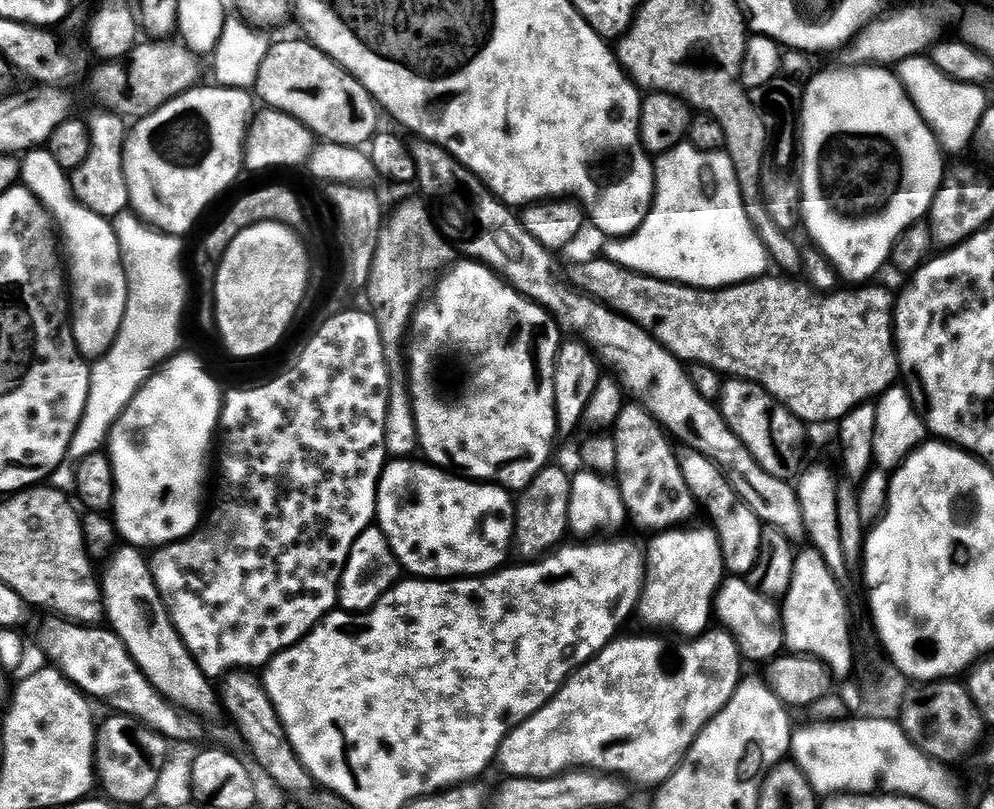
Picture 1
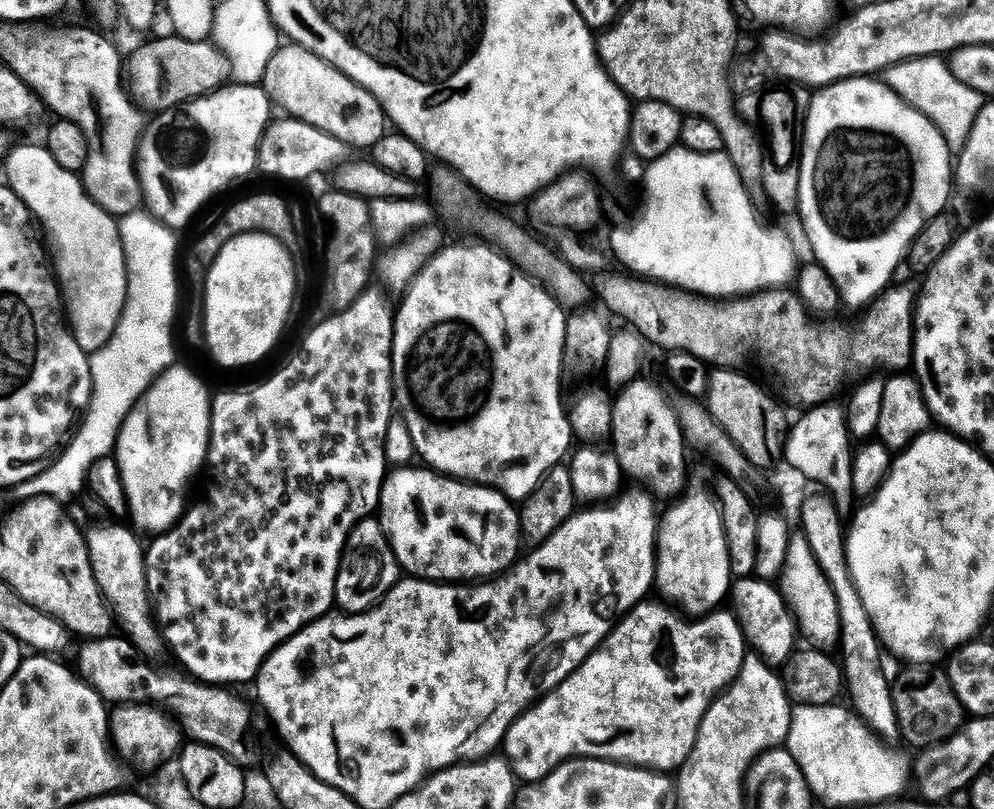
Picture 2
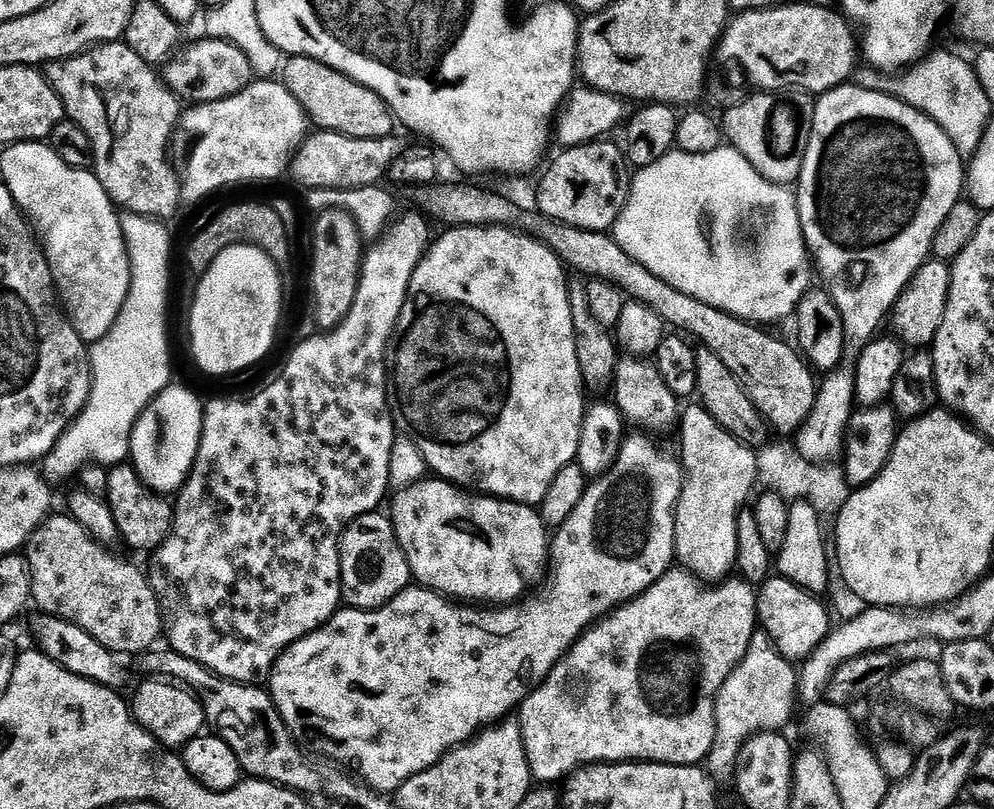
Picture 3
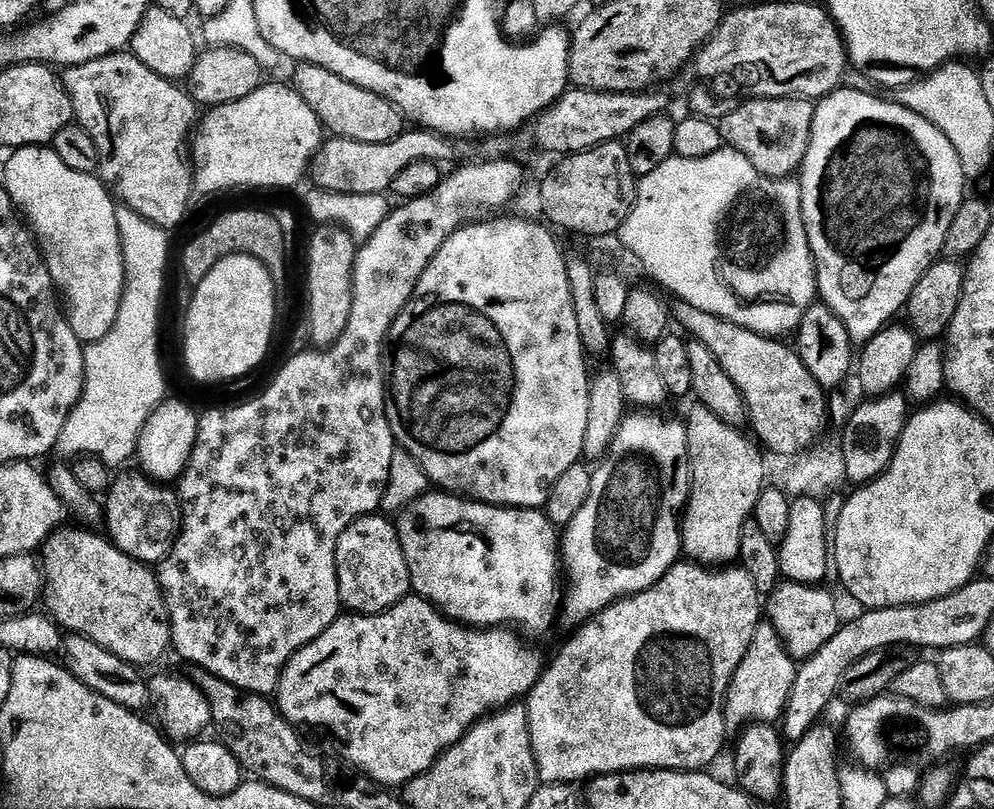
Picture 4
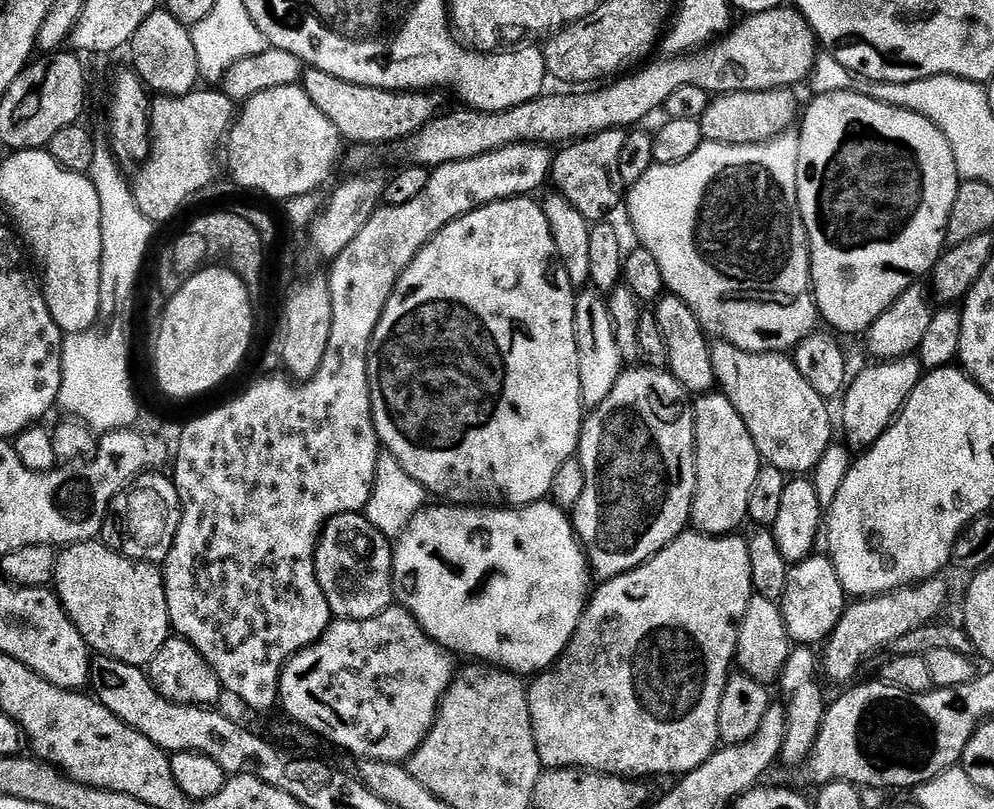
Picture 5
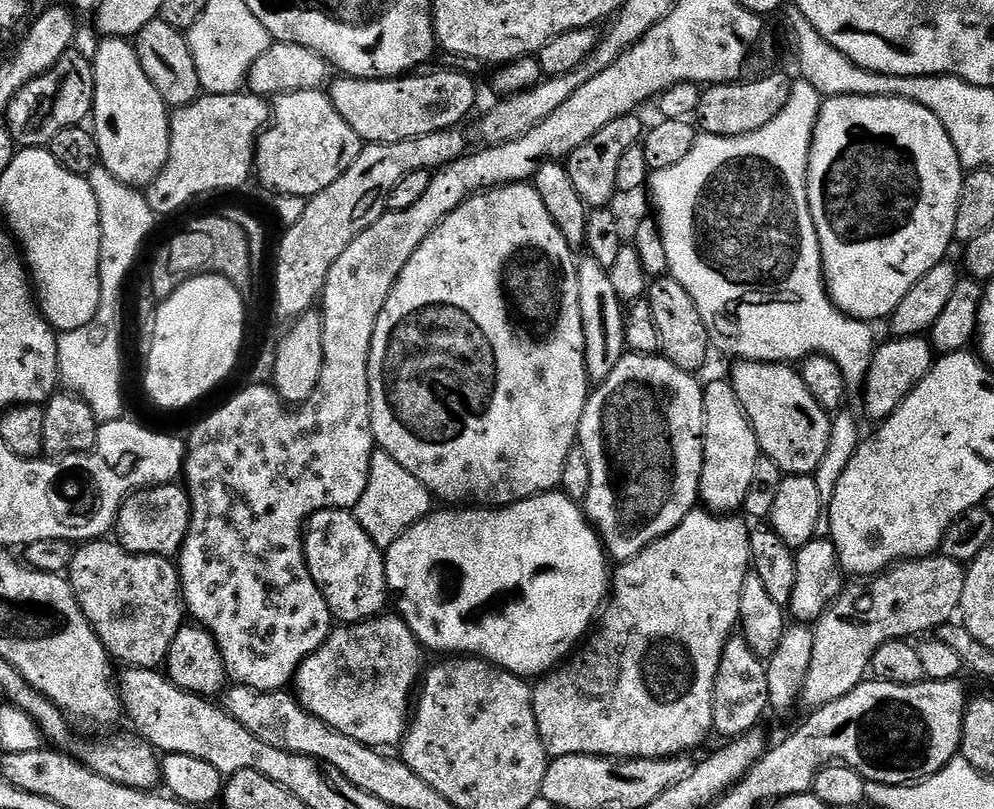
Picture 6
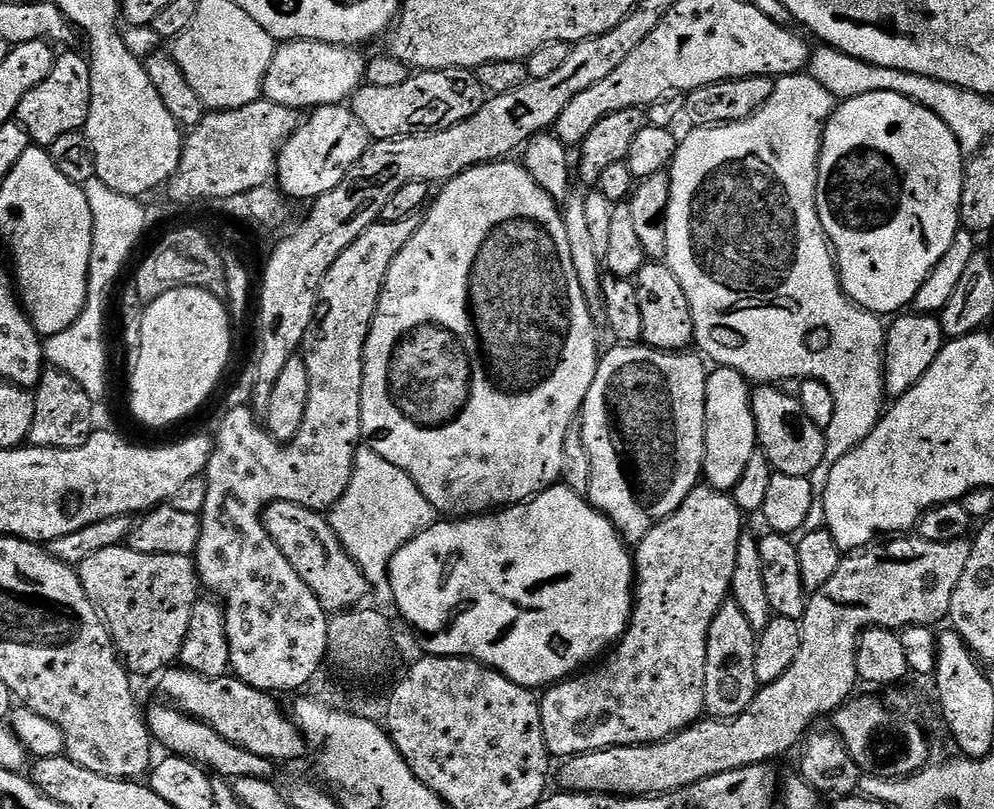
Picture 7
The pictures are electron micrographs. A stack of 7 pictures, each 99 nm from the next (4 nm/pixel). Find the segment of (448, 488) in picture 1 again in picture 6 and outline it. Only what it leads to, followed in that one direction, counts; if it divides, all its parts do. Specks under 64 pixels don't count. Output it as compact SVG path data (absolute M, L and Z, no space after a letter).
M553 490L502 508L464 506L459 510L444 511L448 512L433 511L425 516L417 524L407 528L397 540L392 541L387 549L388 591L394 597L394 604L396 600L395 611L403 616L404 621L410 626L413 634L420 639L425 649L433 648L436 652L464 652L460 654L487 660L495 664L497 668L503 668L505 672L514 672L525 678L536 678L555 669L589 635L594 621L601 615L610 596L610 568L608 572L610 560L604 551L603 544L600 543L596 529L586 519L583 507L577 501L571 500L569 496L565 496L563 491Z

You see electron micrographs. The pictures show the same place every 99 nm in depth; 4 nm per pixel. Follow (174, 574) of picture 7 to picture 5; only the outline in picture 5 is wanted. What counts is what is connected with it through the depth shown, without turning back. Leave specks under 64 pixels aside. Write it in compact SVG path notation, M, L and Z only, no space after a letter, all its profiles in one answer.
M87 540L84 544L69 544L59 553L56 558L54 591L70 622L96 656L109 656L135 668L147 669L149 662L173 635L163 571L157 565L141 564L138 560L126 558L103 542Z

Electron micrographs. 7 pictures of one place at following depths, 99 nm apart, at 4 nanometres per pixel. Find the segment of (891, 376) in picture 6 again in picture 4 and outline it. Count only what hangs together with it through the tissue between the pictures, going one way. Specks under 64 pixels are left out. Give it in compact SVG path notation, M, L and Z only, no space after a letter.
M900 390L873 395L865 404L853 410L852 417L844 424L844 433L838 436L842 472L845 477L849 476L853 480L853 485L863 486L888 469L909 415L910 401Z

